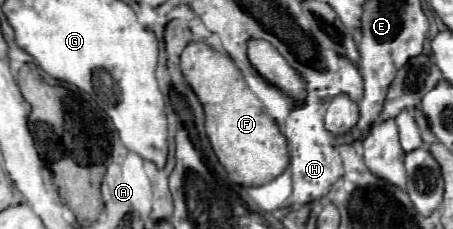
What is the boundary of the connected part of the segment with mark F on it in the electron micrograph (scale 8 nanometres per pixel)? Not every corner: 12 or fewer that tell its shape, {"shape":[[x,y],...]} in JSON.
{"shape":[[205,42],[181,52],[229,180],[261,186],[287,138],[235,62]]}

